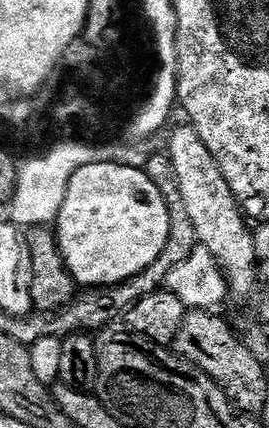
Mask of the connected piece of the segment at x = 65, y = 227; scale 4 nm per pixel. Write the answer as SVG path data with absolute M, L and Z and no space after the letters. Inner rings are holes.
M106 163L99 167L85 165L73 173L65 201L59 210L57 234L59 248L65 265L83 289L117 287L119 284L140 275L165 249L169 241L169 209L153 181L149 181L146 170L126 163Z

